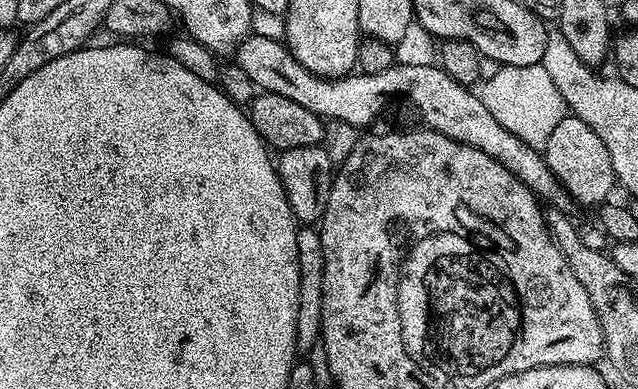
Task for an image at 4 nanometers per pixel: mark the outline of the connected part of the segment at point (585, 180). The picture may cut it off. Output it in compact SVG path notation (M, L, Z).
M567 114L549 135L545 145L545 159L549 170L558 178L576 205L595 204L599 206L608 199L611 187L616 187L613 158L609 158L609 150L605 150L605 142L593 134L593 130L581 118Z

